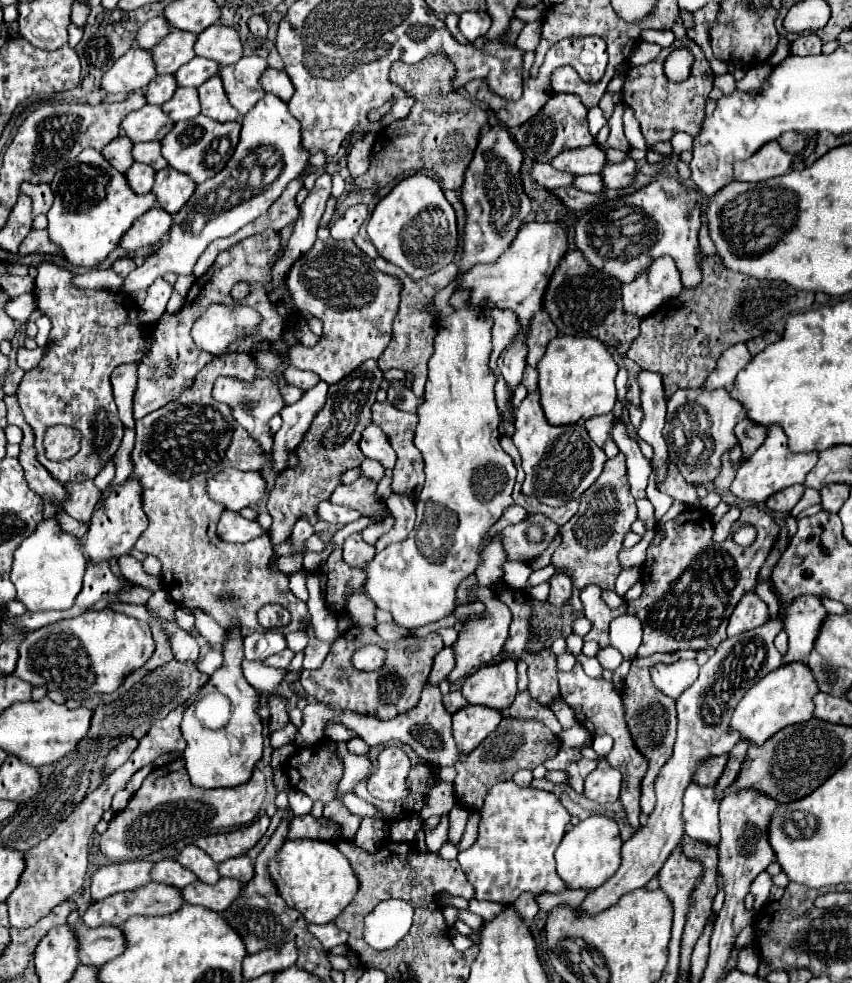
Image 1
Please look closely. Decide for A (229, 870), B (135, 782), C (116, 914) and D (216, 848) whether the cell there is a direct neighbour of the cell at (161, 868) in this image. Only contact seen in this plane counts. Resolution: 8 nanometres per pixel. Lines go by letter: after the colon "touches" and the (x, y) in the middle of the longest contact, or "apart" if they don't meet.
A: apart
B: apart
C: touches (165, 883)
D: apart

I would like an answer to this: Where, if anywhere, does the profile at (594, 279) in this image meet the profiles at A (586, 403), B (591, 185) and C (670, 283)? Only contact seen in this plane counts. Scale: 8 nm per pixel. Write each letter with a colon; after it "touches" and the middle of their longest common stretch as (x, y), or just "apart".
A: touches (587, 336)
B: apart
C: touches (622, 304)

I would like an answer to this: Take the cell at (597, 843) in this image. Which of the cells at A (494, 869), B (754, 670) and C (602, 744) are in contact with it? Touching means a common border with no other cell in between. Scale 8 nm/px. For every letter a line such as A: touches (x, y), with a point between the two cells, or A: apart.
A: touches (555, 864)
B: touches (615, 872)
C: apart

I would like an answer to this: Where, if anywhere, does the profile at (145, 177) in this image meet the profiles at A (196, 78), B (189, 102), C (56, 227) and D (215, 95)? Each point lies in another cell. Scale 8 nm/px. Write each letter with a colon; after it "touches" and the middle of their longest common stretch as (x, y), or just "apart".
A: apart
B: apart
C: touches (130, 187)
D: apart

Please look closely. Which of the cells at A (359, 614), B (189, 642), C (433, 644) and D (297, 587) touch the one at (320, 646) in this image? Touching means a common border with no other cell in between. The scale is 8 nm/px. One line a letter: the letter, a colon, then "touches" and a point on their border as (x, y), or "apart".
A: apart
B: apart
C: touches (322, 661)
D: apart

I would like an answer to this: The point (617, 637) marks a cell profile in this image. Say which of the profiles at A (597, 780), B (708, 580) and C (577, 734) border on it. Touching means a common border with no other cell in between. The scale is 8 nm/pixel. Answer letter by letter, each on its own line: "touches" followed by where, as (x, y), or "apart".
A: apart
B: touches (642, 633)
C: apart

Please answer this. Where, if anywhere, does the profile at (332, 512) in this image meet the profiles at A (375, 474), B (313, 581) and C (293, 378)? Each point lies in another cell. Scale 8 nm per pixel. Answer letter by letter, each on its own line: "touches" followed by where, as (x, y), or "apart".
A: apart
B: apart
C: apart

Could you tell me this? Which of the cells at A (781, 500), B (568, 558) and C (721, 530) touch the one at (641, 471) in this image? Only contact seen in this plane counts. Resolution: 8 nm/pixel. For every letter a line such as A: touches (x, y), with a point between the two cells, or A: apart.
A: apart
B: touches (627, 474)
C: apart

